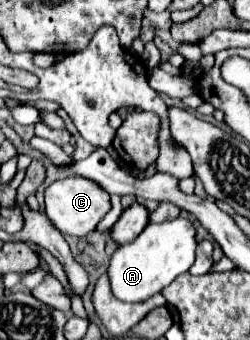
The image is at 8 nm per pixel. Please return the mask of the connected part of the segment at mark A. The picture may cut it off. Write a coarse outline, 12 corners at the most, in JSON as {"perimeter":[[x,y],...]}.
{"perimeter":[[185,218],[119,246],[107,274],[115,298],[143,302],[195,260]]}

